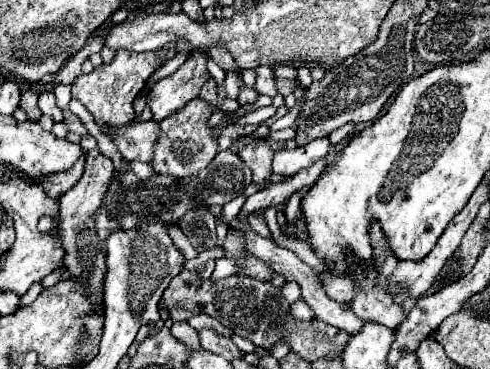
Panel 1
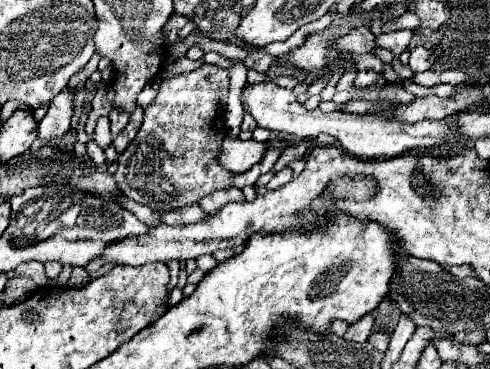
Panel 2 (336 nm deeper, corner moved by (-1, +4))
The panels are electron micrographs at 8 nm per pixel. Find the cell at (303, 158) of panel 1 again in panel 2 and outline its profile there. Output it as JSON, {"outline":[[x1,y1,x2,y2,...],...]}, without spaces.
{"outline":[[224,138,218,154,218,164,234,174,242,174,250,170,264,158,266,144,256,140,238,140,238,138]]}

